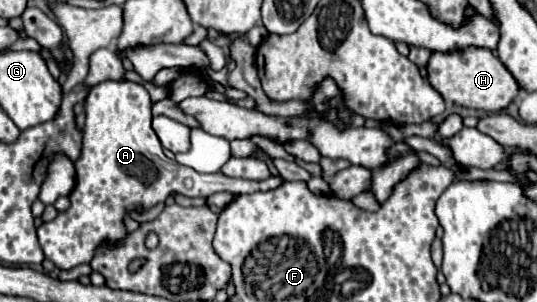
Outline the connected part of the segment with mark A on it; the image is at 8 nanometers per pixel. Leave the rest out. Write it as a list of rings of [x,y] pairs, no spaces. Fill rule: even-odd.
[[[127,79],[121,81],[103,81],[91,87],[91,91],[85,97],[85,127],[83,127],[83,145],[81,145],[81,157],[75,161],[77,181],[75,189],[69,195],[71,207],[65,213],[59,213],[57,219],[43,223],[37,229],[37,237],[41,243],[41,249],[49,261],[57,265],[57,269],[71,269],[81,263],[89,263],[95,255],[95,249],[107,241],[117,243],[125,237],[125,225],[123,217],[127,211],[135,209],[135,205],[143,205],[143,209],[149,209],[161,201],[165,201],[169,195],[185,195],[185,197],[209,197],[217,191],[229,191],[229,193],[255,193],[255,191],[269,191],[283,183],[281,177],[269,177],[265,181],[247,181],[247,179],[231,179],[223,173],[197,173],[191,167],[179,165],[175,159],[169,159],[163,151],[163,145],[157,137],[157,133],[151,127],[153,113],[151,113],[151,97],[147,89],[141,83],[133,83]]]

